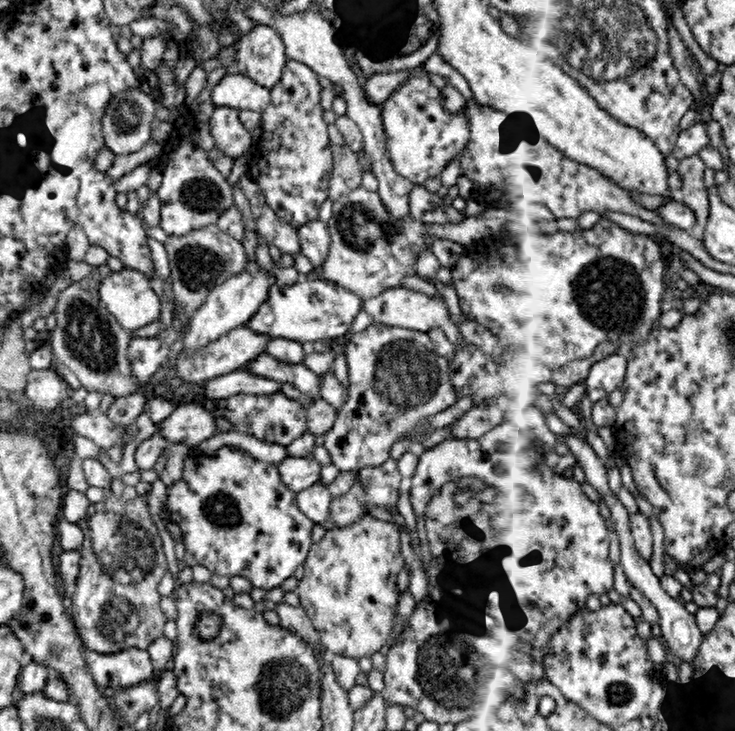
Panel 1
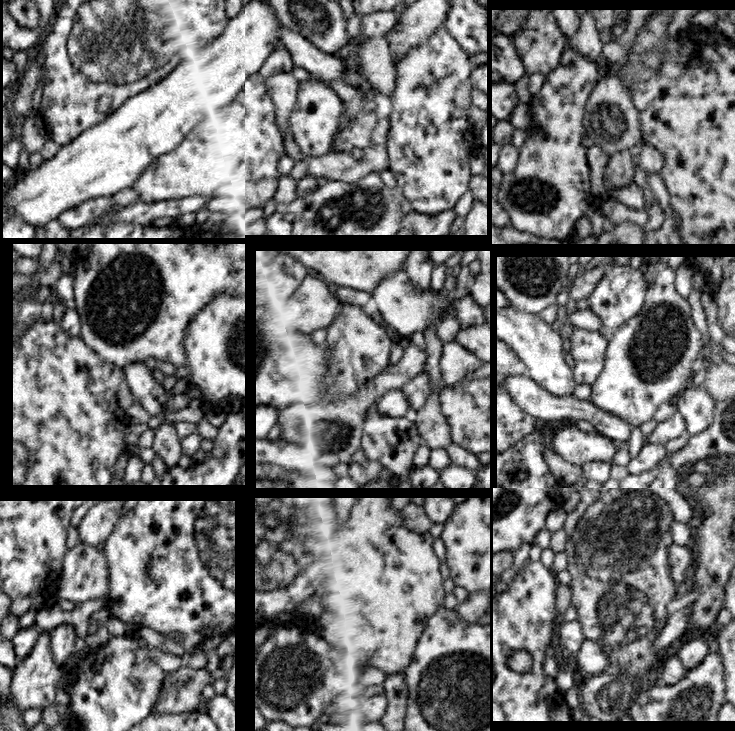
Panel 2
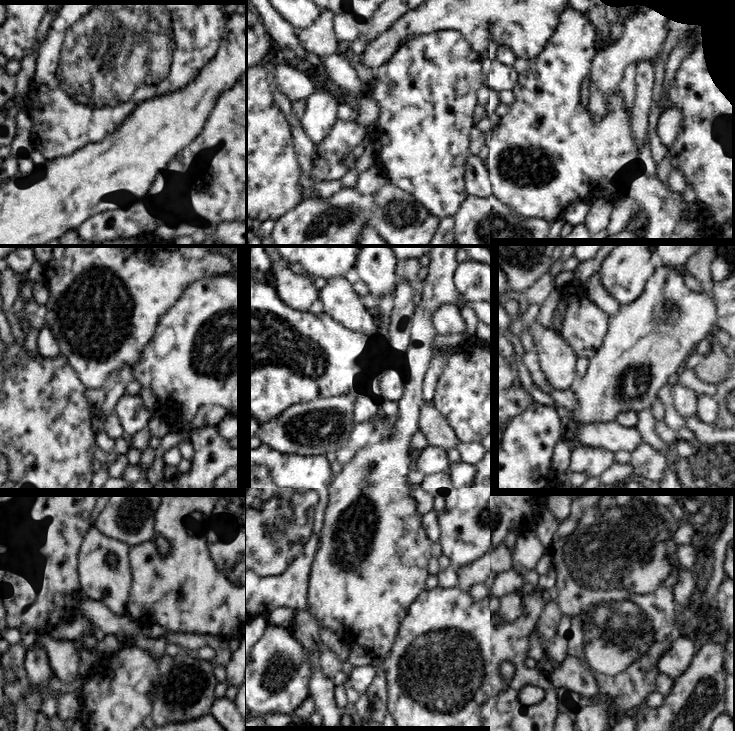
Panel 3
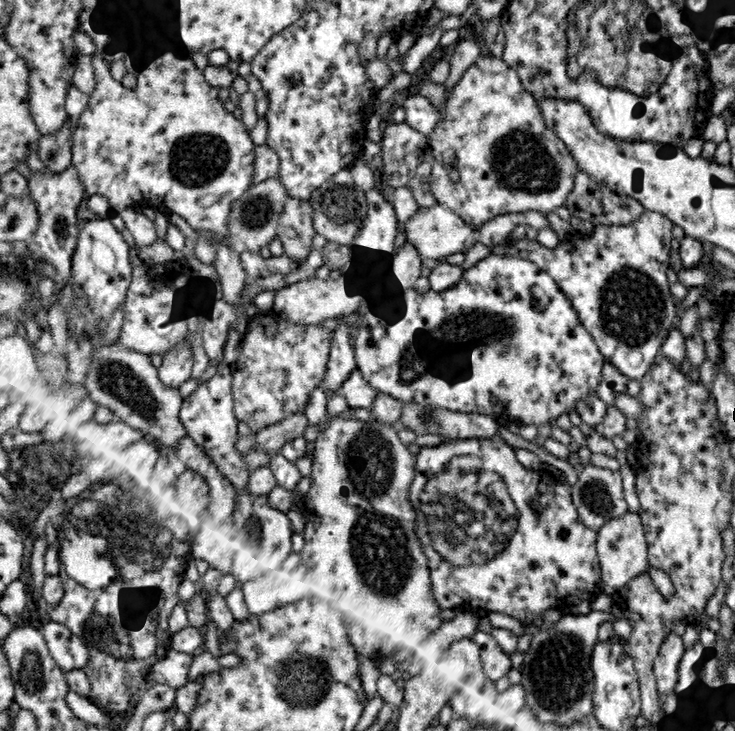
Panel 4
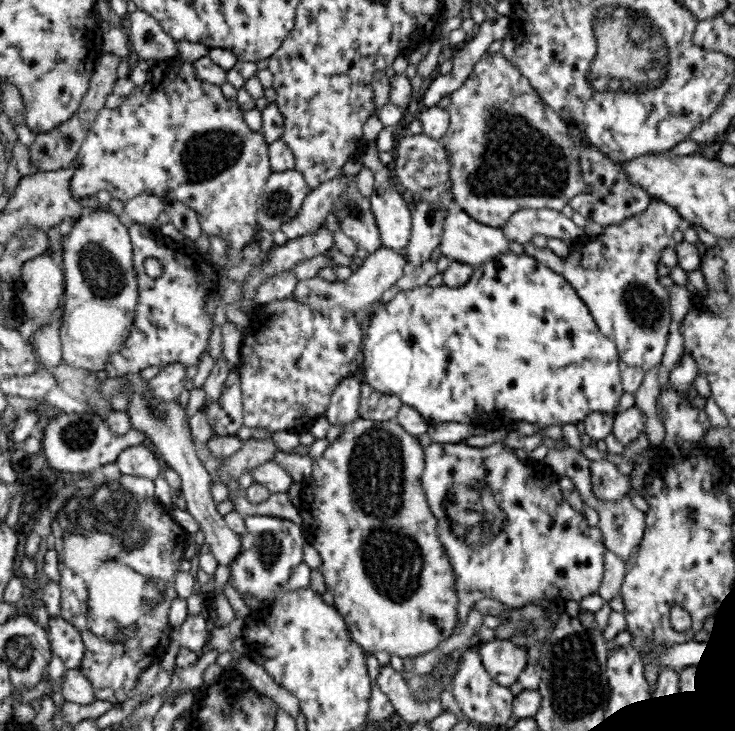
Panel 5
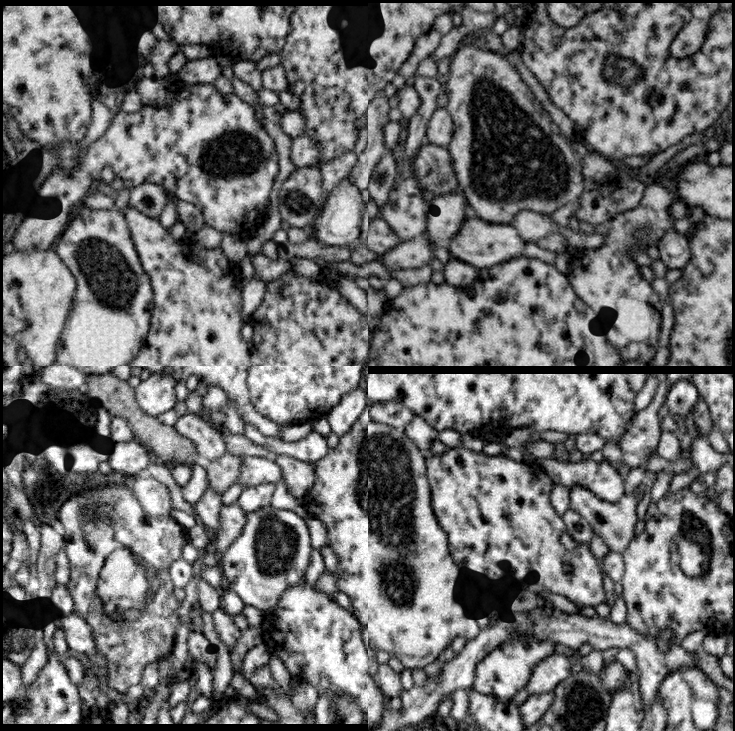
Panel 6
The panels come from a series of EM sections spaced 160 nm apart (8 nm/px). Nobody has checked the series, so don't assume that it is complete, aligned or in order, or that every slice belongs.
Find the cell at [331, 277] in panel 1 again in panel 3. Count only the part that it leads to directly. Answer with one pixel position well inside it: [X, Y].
[321, 234]

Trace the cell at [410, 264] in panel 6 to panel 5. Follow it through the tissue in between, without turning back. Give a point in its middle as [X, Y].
[381, 270]

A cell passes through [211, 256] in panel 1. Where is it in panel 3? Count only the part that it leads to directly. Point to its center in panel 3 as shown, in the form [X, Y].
[486, 230]

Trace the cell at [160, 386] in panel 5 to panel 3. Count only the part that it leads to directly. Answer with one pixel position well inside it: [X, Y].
[557, 361]

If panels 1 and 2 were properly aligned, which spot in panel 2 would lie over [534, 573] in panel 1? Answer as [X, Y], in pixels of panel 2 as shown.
[187, 588]

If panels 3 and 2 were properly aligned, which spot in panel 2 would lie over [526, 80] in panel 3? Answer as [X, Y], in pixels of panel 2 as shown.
[532, 101]

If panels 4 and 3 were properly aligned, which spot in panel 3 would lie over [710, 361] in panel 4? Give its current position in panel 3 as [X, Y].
[10, 369]

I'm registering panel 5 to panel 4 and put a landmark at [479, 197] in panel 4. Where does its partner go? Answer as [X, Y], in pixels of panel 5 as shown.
[484, 201]

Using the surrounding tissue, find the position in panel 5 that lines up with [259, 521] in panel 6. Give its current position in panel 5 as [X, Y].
[256, 528]

